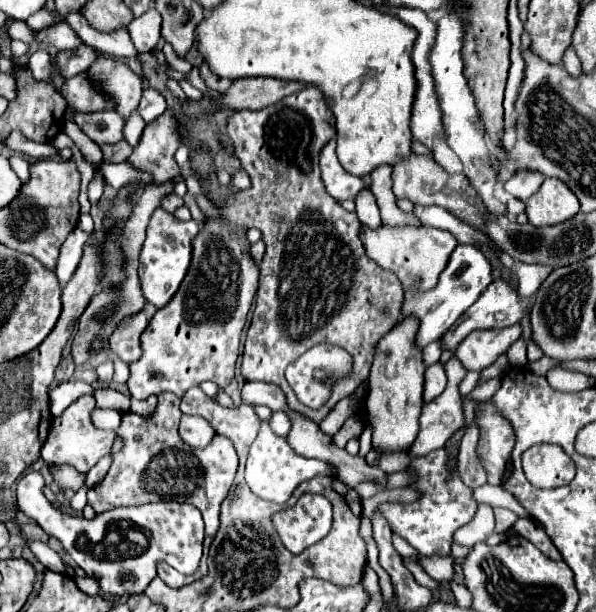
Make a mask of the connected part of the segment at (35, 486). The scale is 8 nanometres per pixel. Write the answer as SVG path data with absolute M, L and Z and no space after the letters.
M38 472L24 474L17 482L17 509L36 520L46 534L56 536L72 560L88 576L98 578L104 594L132 596L144 592L158 574L158 562L166 562L182 574L196 572L204 542L204 522L198 508L178 502L160 502L134 508L114 508L98 514L94 520L86 520L80 516L72 518L50 508L50 502L42 494L42 486L45 486L45 481Z

